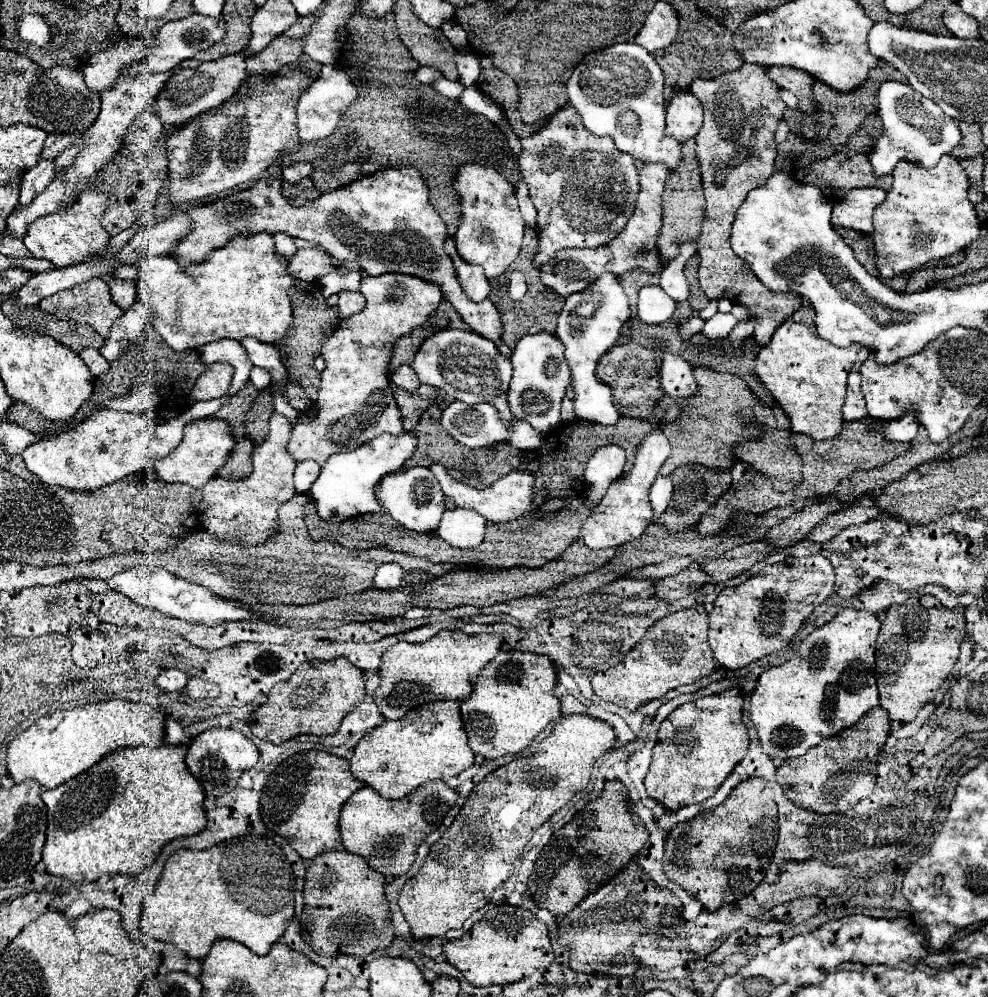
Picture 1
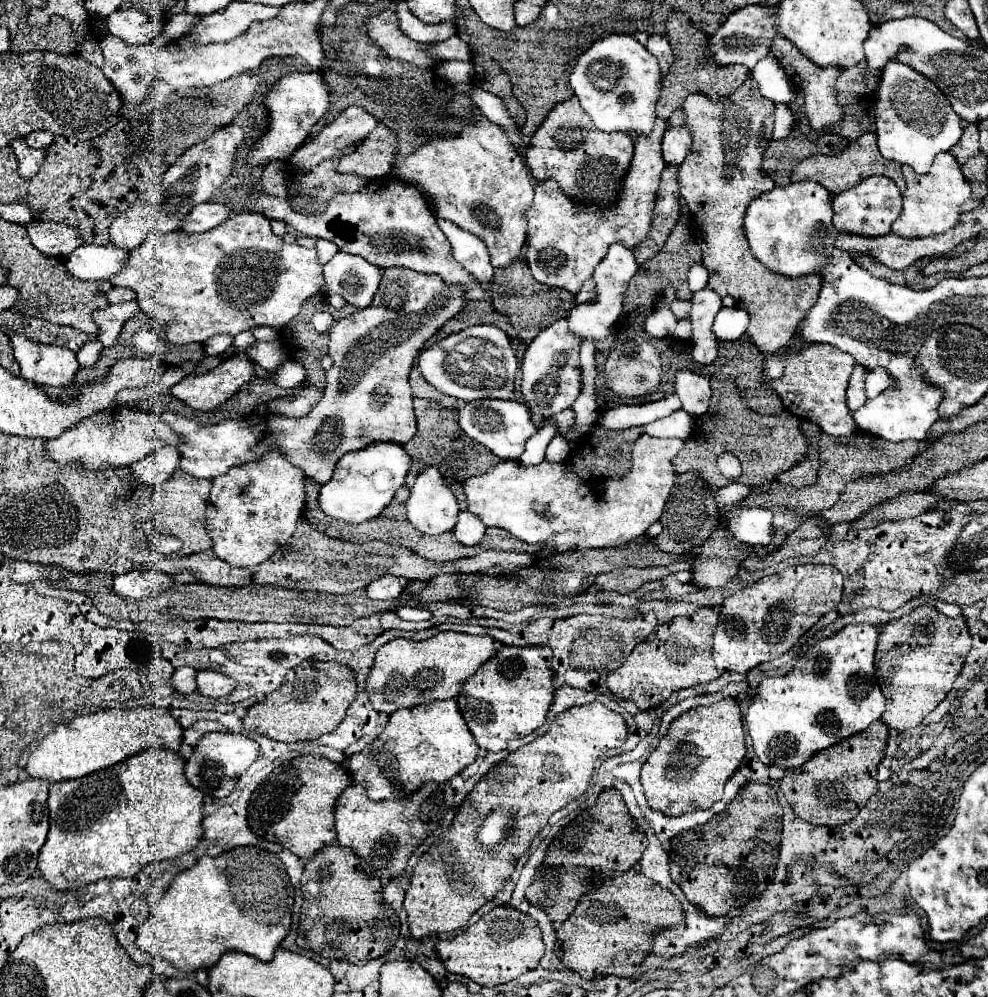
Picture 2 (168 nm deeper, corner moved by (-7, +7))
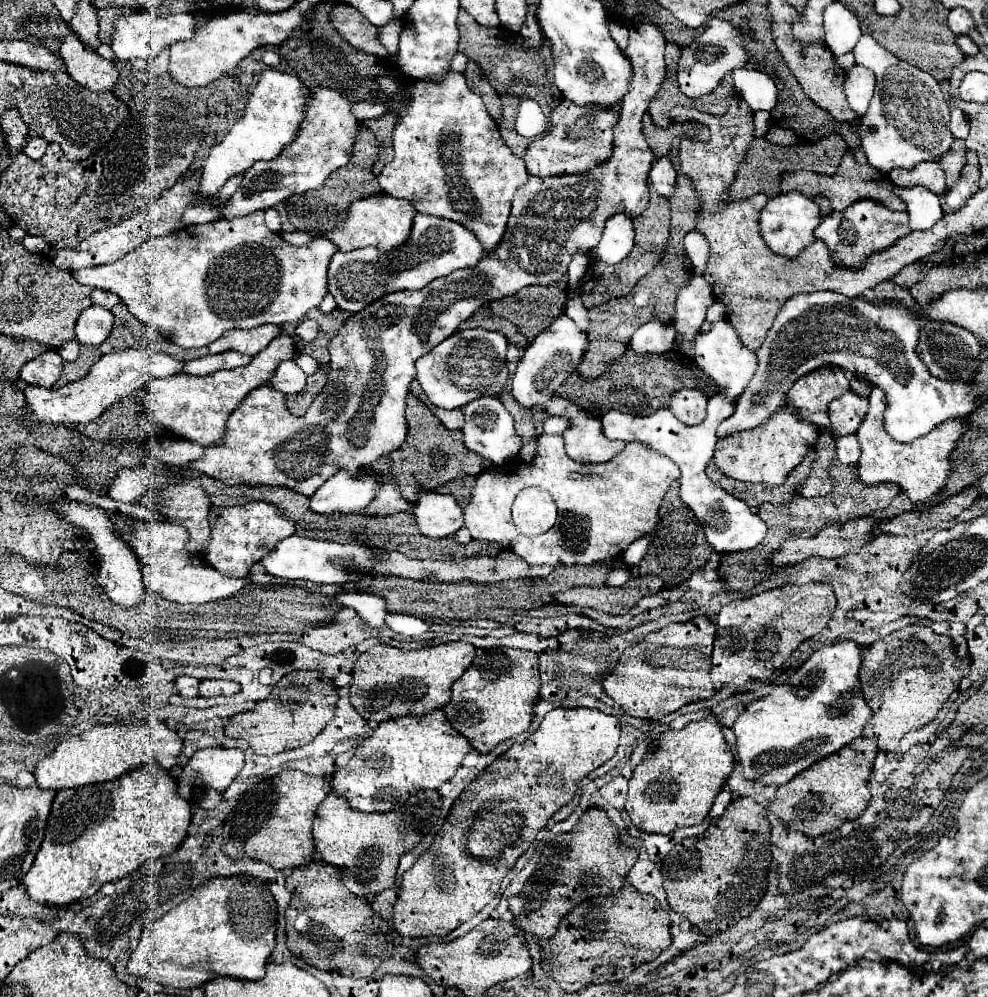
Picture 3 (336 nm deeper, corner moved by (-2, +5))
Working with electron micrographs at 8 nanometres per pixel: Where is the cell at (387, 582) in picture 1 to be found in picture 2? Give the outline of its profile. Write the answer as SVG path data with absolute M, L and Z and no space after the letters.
M387 574L383 578L373 580L365 588L365 592L367 592L367 598L371 598L371 600L395 600L403 592L403 586L399 584L399 578L397 576Z

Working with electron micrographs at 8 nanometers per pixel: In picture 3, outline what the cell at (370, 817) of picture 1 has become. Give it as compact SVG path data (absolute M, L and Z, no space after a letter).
M424 790L414 796L414 802L406 806L406 812L392 810L392 812L356 812L346 798L328 794L326 800L320 804L316 818L314 818L314 840L316 852L328 864L334 864L342 870L344 886L358 896L378 894L390 886L394 886L396 870L400 856L420 844L426 834L440 818L442 798L436 790Z

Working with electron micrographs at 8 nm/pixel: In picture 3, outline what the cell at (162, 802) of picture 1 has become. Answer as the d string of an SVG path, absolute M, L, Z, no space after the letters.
M142 766L126 772L116 780L86 784L80 788L58 790L48 816L44 842L36 854L30 872L24 876L26 892L34 902L66 906L98 892L106 882L116 882L138 866L178 852L190 826L190 804L176 794L176 780L160 766Z

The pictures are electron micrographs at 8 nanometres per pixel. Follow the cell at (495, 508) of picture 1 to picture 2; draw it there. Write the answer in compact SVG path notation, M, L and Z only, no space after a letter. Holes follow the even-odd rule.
M643 434L631 448L631 470L623 476L599 478L583 482L583 478L575 478L575 474L565 470L565 462L549 462L543 460L537 466L525 466L517 460L499 462L487 474L469 478L463 482L463 492L467 496L467 510L475 514L487 528L503 528L525 544L549 544L557 552L577 552L577 550L595 550L595 548L617 548L635 540L647 532L651 524L655 524L663 506L669 498L669 492L675 484L675 468L673 458L681 452L683 440L679 438L651 438ZM535 504L547 506L545 516L535 512Z

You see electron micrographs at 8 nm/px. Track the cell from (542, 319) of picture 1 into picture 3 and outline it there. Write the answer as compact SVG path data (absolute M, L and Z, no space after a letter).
M566 282L552 286L528 286L520 292L490 302L490 310L516 324L520 334L532 340L540 334L554 318L564 314L562 304L566 302Z

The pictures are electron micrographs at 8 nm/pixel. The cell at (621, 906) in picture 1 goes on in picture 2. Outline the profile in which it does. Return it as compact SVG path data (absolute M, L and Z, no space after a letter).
M633 868L619 874L613 882L603 882L603 886L583 894L571 916L557 926L555 954L565 968L575 970L587 980L609 974L629 978L637 974L645 956L651 954L655 934L683 922L683 918L681 902L667 888L661 888Z

